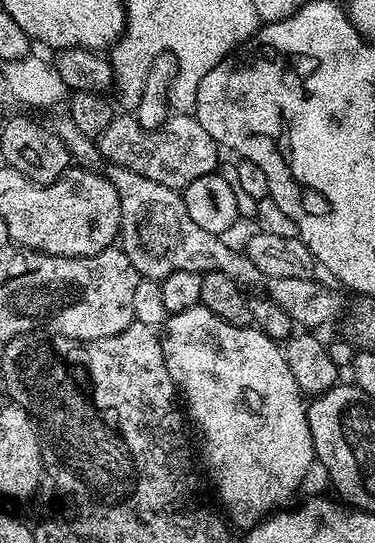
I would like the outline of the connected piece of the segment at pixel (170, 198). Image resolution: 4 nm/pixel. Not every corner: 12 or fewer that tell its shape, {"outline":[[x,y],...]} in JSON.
{"outline":[[110,166],[120,250],[146,280],[262,275],[195,225],[180,190]]}

